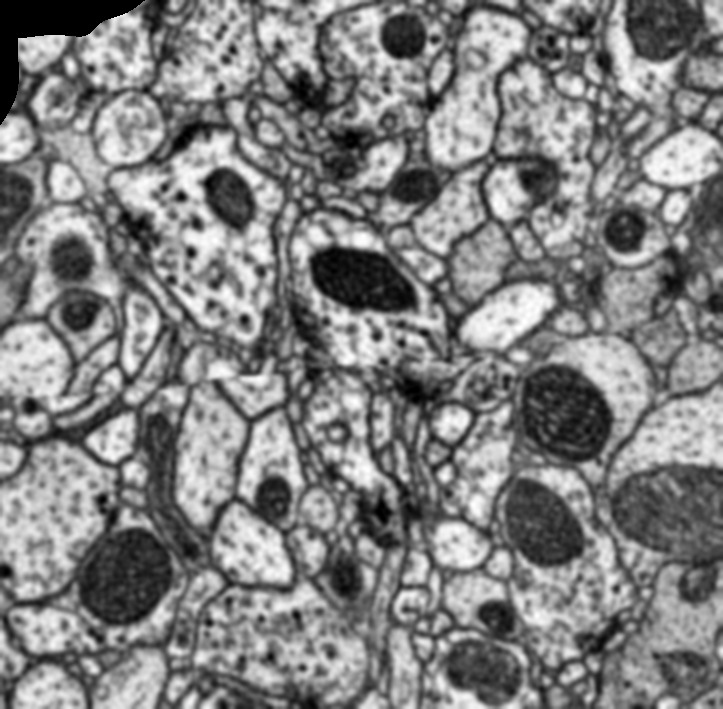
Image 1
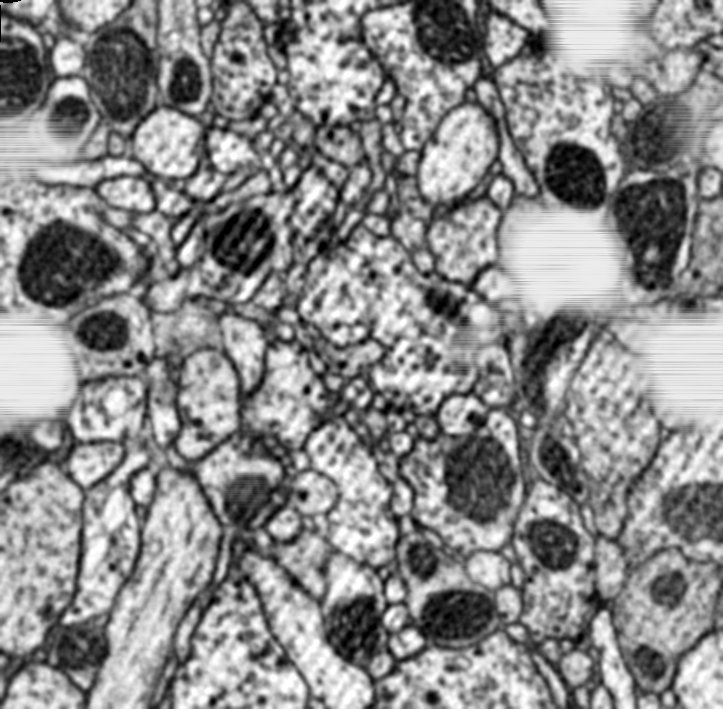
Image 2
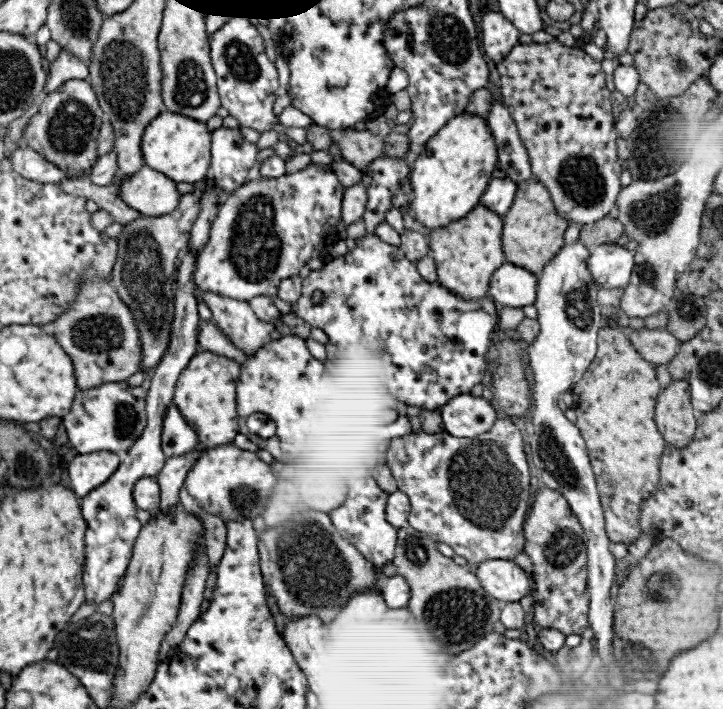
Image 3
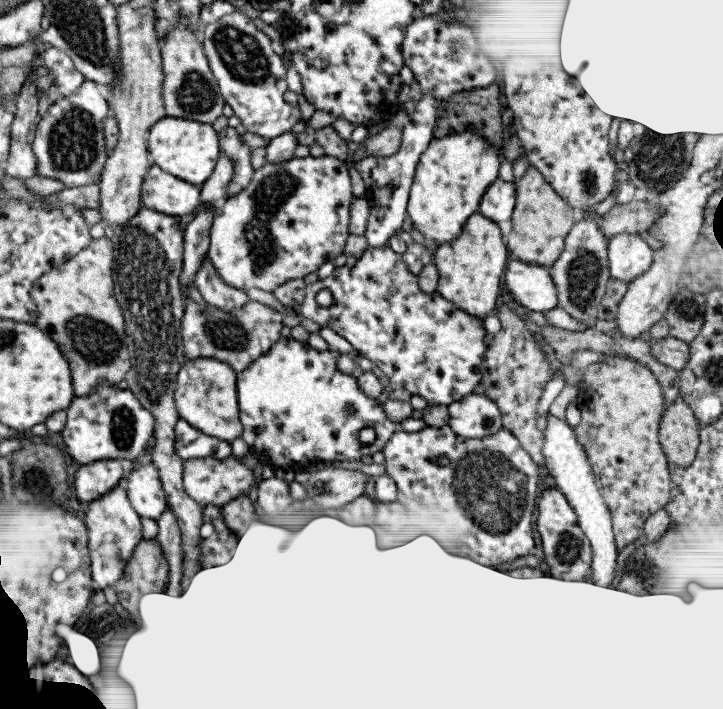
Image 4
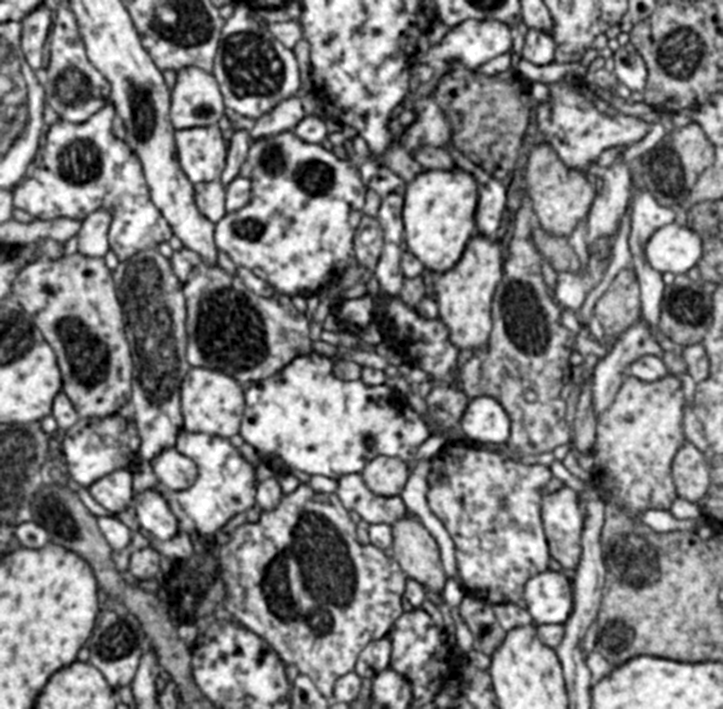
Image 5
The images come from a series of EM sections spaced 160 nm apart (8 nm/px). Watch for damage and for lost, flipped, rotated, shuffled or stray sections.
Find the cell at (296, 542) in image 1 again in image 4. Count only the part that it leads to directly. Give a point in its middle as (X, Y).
(273, 499)

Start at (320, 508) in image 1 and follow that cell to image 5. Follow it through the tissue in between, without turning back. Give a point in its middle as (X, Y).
(386, 477)

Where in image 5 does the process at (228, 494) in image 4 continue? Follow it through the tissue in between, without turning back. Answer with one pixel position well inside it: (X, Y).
(172, 469)

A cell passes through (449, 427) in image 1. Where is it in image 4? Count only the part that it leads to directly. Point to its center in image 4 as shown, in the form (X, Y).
(473, 416)

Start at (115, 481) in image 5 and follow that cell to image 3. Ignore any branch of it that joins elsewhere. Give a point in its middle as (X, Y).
(88, 472)

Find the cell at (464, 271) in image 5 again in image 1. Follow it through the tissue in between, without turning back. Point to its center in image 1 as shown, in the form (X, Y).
(458, 210)

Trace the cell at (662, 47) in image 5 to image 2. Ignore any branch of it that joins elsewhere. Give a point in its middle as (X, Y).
(670, 73)

